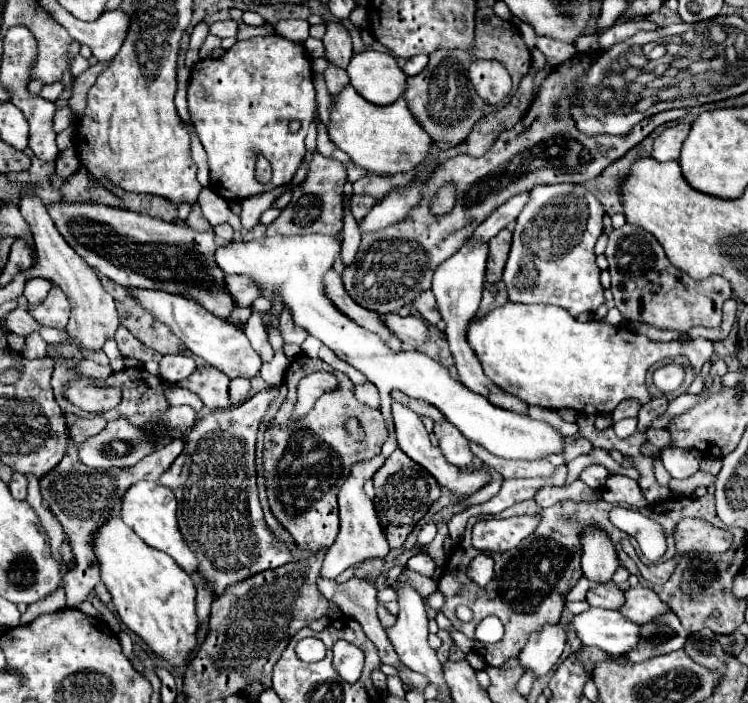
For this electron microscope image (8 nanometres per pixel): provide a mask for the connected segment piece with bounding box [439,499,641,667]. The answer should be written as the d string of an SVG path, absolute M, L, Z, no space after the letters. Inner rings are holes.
M529 499L529 501L521 501L521 503L505 509L503 519L511 517L511 515L525 515L525 513L541 513L543 519L541 519L537 531L533 535L529 535L527 539L523 539L517 549L493 555L495 577L485 589L471 583L469 577L465 575L467 565L477 555L477 549L471 543L471 529L475 525L475 519L469 519L465 535L459 541L459 545L453 549L453 553L449 555L449 563L445 563L443 575L439 579L439 591L445 595L445 605L441 607L441 613L453 623L453 627L457 631L461 631L467 637L473 637L475 625L481 619L485 619L487 615L499 617L503 627L505 627L505 635L499 643L493 645L493 665L499 667L505 661L509 661L511 657L517 657L521 653L521 649L525 647L529 635L535 629L539 629L547 623L557 623L561 617L561 611L565 605L559 605L559 595L565 595L571 589L573 581L581 575L581 543L579 543L579 537L583 531L581 525L583 527L589 527L589 525L601 527L609 535L609 539L615 543L619 565L641 579L639 569L635 567L635 563L627 557L627 553L619 545L619 541L625 535L621 531L617 531L615 525L609 521L609 511L613 507L615 507L613 503L599 499L595 503L561 501L553 507L541 509L541 507L537 507L537 503L533 499ZM565 517L569 517L569 521ZM457 605L467 605L473 611L471 623L461 623L455 619L455 607Z

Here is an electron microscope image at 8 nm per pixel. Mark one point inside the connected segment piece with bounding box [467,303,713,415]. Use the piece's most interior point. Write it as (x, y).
(539, 353)

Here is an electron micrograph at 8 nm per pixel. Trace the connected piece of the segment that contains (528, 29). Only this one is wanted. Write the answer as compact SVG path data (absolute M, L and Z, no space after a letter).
M520 22L518 29L527 47L531 50L536 46L536 34L534 29L527 23Z

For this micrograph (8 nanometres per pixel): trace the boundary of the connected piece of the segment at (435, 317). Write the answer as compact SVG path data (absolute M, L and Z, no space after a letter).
M431 291L421 293L413 303L417 305L417 311L421 313L421 317L423 317L427 323L431 323L433 327L441 321L441 313L439 313L439 309L437 309L437 301L435 301L435 297L433 297Z

